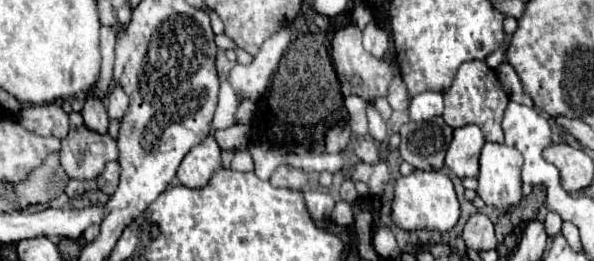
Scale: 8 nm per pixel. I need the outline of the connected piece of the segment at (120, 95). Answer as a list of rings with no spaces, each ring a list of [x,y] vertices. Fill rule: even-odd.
[[[115,86],[109,94],[109,100],[107,100],[107,112],[109,112],[109,118],[117,118],[121,120],[125,110],[129,106],[129,96],[123,92],[121,86]]]

